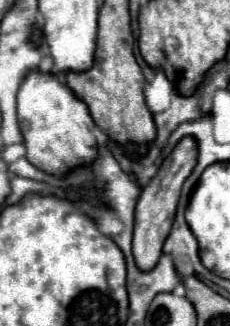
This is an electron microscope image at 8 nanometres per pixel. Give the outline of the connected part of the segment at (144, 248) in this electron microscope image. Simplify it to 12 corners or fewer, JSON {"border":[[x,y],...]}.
{"border":[[184,137],[142,189],[132,253],[156,267],[172,229],[180,189],[196,165]]}

